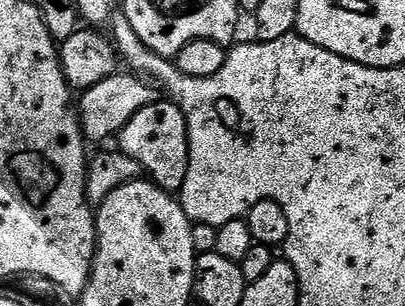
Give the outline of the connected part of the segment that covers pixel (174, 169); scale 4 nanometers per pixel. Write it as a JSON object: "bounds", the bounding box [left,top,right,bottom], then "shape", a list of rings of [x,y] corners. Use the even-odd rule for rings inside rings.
{"bounds":[119,98,189,194],"shape":[[[161,98],[156,104],[143,106],[143,110],[139,110],[139,114],[135,114],[131,122],[123,126],[119,133],[120,140],[119,150],[135,158],[152,183],[170,194],[180,193],[189,165],[189,127],[178,104]]]}

